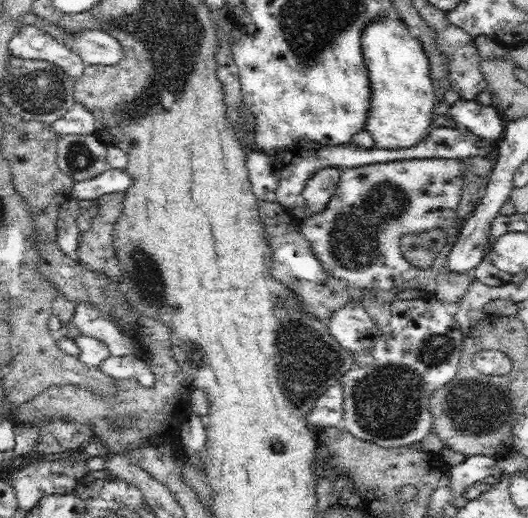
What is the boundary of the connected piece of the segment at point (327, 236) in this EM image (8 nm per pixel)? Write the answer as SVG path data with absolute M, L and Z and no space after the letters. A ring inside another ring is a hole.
M431 158L431 159L407 159L407 160L397 160L388 161L387 163L373 163L371 165L361 165L361 167L345 167L341 169L341 175L339 178L339 183L335 192L335 195L331 196L327 208L319 214L313 214L306 219L303 219L300 223L302 234L307 238L307 241L311 244L313 253L315 257L319 259L325 271L332 275L346 281L348 283L346 292L351 300L363 300L363 290L364 289L375 289L377 293L377 299L389 303L389 297L391 293L401 293L401 291L409 291L409 289L419 289L419 291L427 291L427 293L434 293L437 287L437 275L439 275L440 270L445 268L447 258L449 257L450 251L453 249L454 243L458 238L459 233L457 233L457 228L455 228L455 223L457 223L457 208L459 207L459 201L461 201L461 194L464 182L465 164L461 159L445 159L445 158ZM435 227L440 227L446 235L446 244L443 249L439 251L439 255L435 258L433 265L429 269L419 269L418 267L412 265L401 265L401 248L399 248L399 243L401 237L405 233L421 233L421 231L429 231L435 229Z

